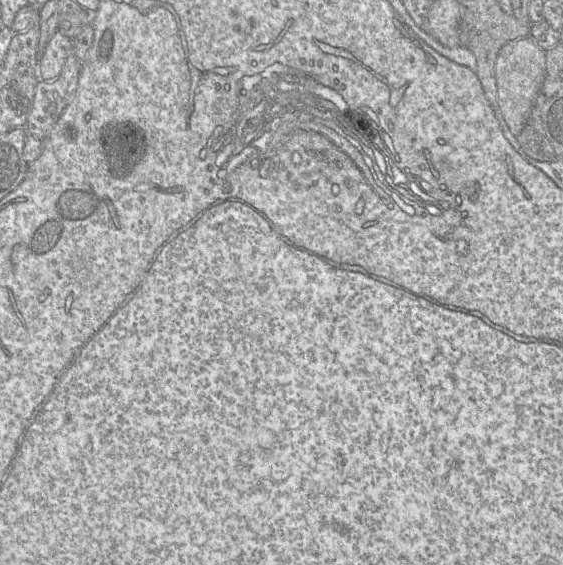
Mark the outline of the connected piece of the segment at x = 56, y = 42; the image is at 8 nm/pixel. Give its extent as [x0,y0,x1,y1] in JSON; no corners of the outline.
[39,30,72,81]

